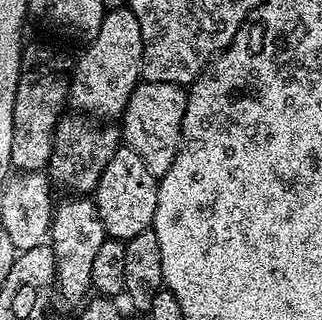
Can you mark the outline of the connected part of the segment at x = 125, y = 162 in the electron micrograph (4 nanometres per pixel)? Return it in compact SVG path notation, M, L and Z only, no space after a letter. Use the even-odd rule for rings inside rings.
M121 144L110 156L106 172L98 180L94 191L98 216L104 225L104 233L112 240L127 240L146 232L154 220L154 208L158 208L158 180L150 176L150 168L142 164L142 156Z

